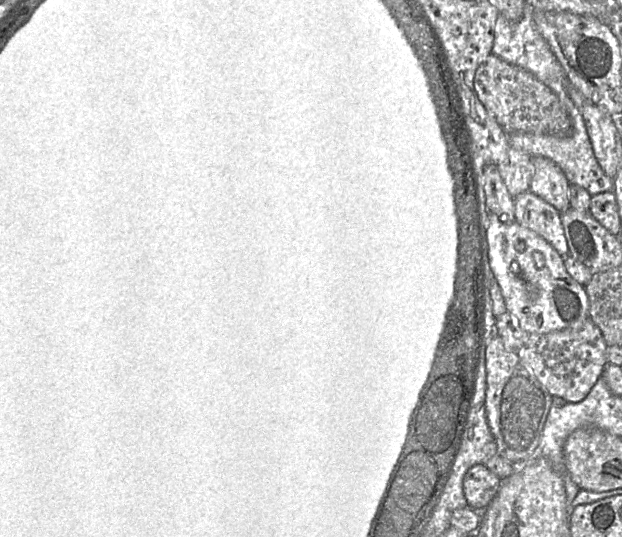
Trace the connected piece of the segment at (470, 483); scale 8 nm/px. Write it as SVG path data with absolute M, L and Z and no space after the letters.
M486 465L471 467L463 479L463 491L468 506L485 509L497 495L501 480Z

